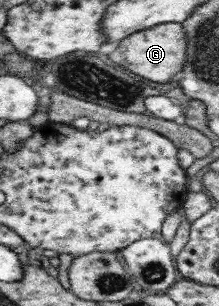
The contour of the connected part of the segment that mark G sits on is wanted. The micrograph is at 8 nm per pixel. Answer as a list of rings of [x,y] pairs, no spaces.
[[[164,23],[129,34],[107,49],[107,57],[138,77],[164,85],[178,76],[185,61],[186,40],[181,23]]]

